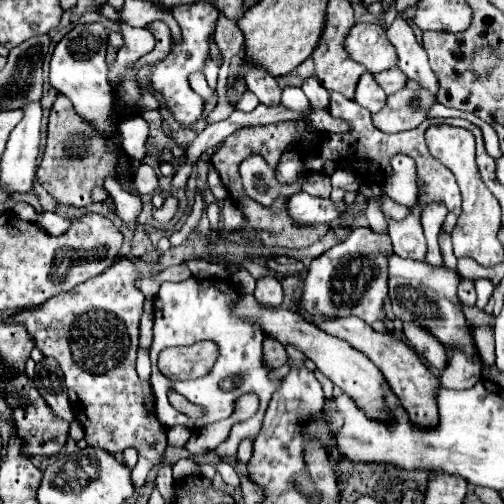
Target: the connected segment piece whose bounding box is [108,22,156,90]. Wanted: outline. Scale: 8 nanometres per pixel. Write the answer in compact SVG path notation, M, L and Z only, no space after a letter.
M120 22L120 30L124 36L124 48L118 50L118 54L110 66L110 72L108 72L108 80L116 90L122 88L126 70L132 64L136 64L144 54L148 54L156 42L148 28L132 28L132 26Z

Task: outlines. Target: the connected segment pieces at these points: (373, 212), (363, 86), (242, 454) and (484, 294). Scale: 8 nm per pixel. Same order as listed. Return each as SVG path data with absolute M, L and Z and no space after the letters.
M372 200L368 204L366 218L368 218L372 230L376 230L376 232L388 232L388 222L386 222L386 218L377 200Z
M364 72L360 82L358 82L358 88L356 88L356 102L370 112L378 112L386 104L386 98L388 96L376 84L374 76L370 72Z
M247 437L239 445L238 460L246 464L246 462L250 460L250 456L252 456L252 453L253 453L253 439Z
M478 280L478 282L476 282L476 292L478 292L476 306L480 306L480 304L488 302L488 300L490 300L490 296L492 296L492 290L494 290L494 286L492 286L492 282L490 282L490 280Z

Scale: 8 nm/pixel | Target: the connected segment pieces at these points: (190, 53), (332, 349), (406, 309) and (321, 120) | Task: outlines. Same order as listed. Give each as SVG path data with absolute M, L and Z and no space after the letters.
M194 2L194 4L178 4L178 6L174 6L172 14L174 14L176 22L182 28L184 40L180 44L172 46L172 52L166 56L166 60L152 66L152 84L154 84L154 90L160 92L166 98L168 110L174 114L174 118L180 124L190 126L190 124L196 124L200 120L204 100L190 88L188 76L192 72L198 72L198 70L204 68L204 62L208 58L210 34L212 34L214 26L216 26L216 20L218 20L218 10L210 2Z
M242 294L240 296L240 304L236 306L236 312L250 318L250 320L254 320L254 322L258 322L266 336L272 336L272 338L280 340L282 344L294 344L298 350L302 350L316 364L316 368L326 378L330 378L334 382L334 386L338 386L348 398L352 398L356 402L356 406L364 414L368 414L372 420L378 420L378 422L392 422L394 420L390 416L390 408L384 404L386 378L382 376L378 366L368 356L354 350L348 342L344 342L336 336L330 336L324 330L316 328L314 324L304 320L298 312L262 306L260 302L256 302L256 298L252 294Z
M396 254L388 256L388 294L392 298L392 308L394 316L400 318L402 322L414 320L426 326L444 346L460 348L468 356L476 352L476 344L470 336L470 330L466 326L466 318L460 310L458 302L458 280L460 276L454 270L448 270L444 266L432 268L426 262L416 262L416 260L406 260Z
M314 110L308 118L308 124L320 132L334 132L336 134L336 132L348 130L348 124L344 124L344 120L334 120L328 110Z

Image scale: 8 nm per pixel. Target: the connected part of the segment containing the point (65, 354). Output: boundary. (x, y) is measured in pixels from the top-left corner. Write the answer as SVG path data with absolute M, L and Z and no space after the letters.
M122 258L100 276L94 276L86 280L84 284L76 286L72 292L52 296L44 304L36 306L36 310L22 312L14 318L8 318L6 322L24 324L26 330L32 334L36 348L42 350L44 356L52 356L58 360L66 378L70 402L76 410L76 420L84 426L86 442L92 448L106 448L106 452L112 452L112 454L120 454L126 448L134 448L138 452L138 464L134 468L132 486L136 488L136 494L140 496L140 488L144 486L148 472L152 470L152 466L162 462L168 440L166 440L166 428L156 420L152 388L150 384L142 382L136 374L136 350L138 350L138 338L140 338L138 324L140 324L145 301L142 292L134 284L138 278L140 276L136 266L130 260Z

